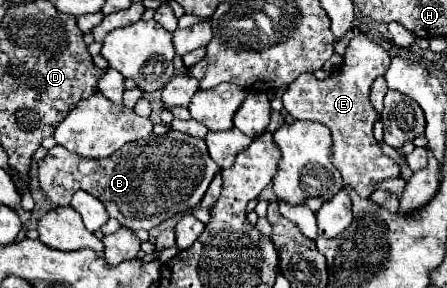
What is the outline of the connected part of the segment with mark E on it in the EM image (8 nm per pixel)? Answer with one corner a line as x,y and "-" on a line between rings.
356,35
346,47
344,60
337,71
322,81
316,79
312,73
300,75
294,83
290,83
282,101
284,109
294,119
318,121
330,129
334,147
330,159
340,171
342,183
350,185
362,199
366,199
372,195
380,181
400,177
400,167
394,163
394,159
382,153
372,135
372,127
378,121
378,111
370,103
370,89
374,79
386,73
390,57
366,35

